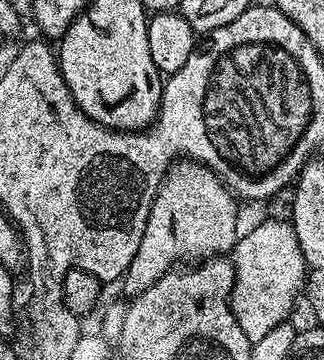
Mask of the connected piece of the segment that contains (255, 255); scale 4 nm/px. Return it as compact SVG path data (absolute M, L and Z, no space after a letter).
M288 219L265 220L249 233L242 235L231 253L233 262L233 289L229 304L233 307L235 322L239 322L243 334L252 342L263 334L275 330L275 326L290 319L293 299L302 291L305 278L305 259L299 250L295 230Z

